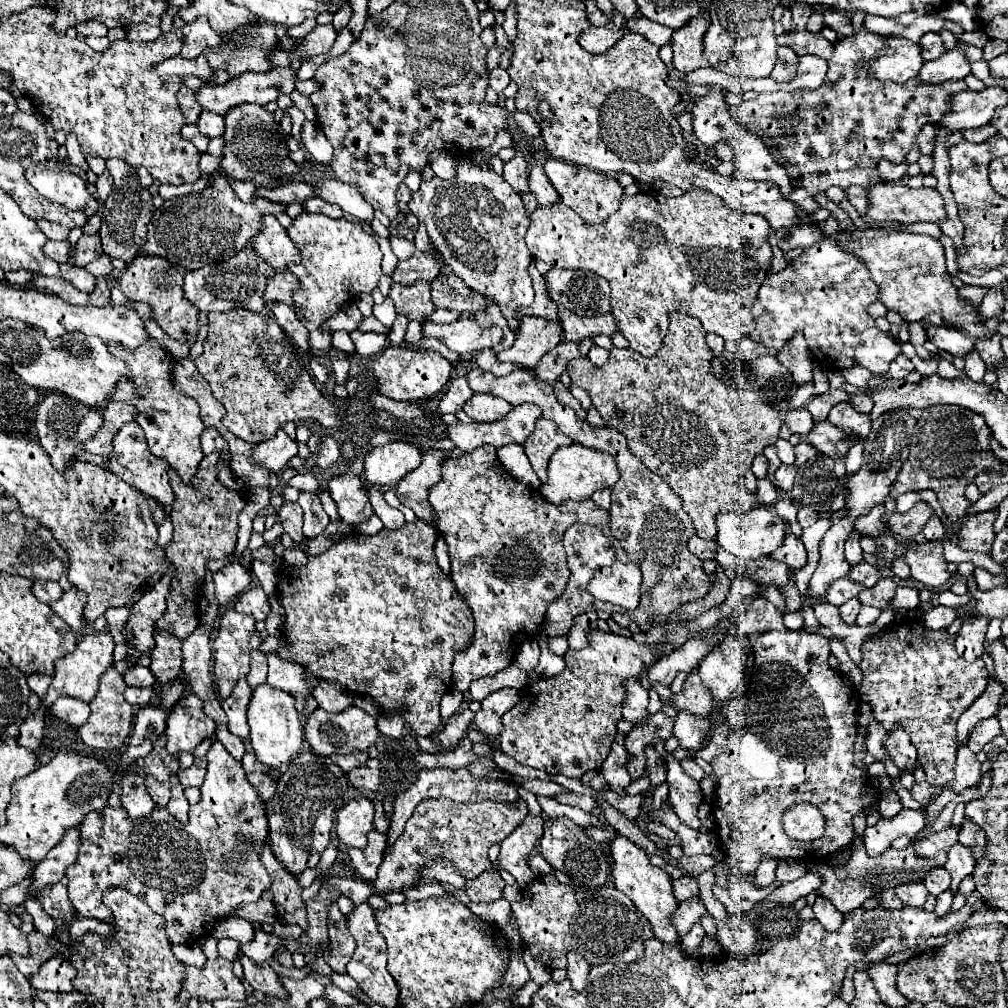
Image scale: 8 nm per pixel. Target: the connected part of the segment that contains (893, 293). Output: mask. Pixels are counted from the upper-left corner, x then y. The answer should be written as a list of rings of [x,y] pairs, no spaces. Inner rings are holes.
[[[855,230],[851,236],[843,232],[843,240],[839,242],[849,254],[863,260],[879,286],[879,302],[883,302],[889,310],[895,310],[903,316],[905,322],[921,322],[925,316],[939,312],[943,316],[945,326],[959,328],[977,336],[979,340],[989,340],[995,332],[987,332],[983,320],[979,316],[979,308],[971,306],[959,296],[959,288],[953,286],[951,276],[947,272],[943,246],[937,238],[917,236],[901,230]]]

